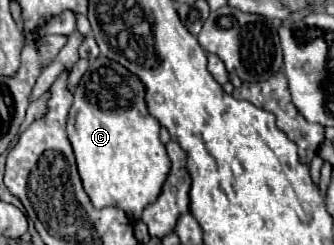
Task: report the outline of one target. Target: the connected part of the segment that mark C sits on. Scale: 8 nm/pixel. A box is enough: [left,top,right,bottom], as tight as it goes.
[67,56,171,220]

